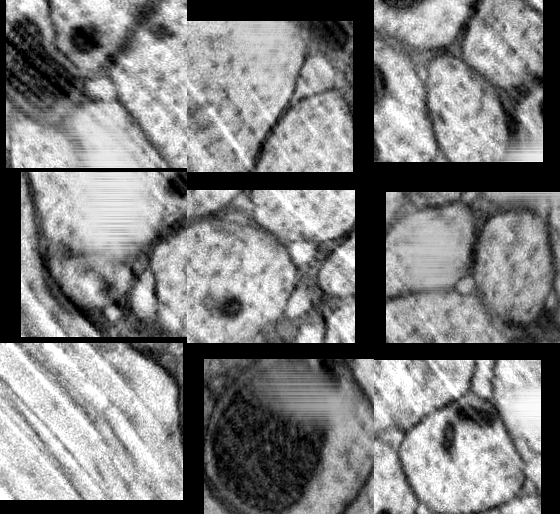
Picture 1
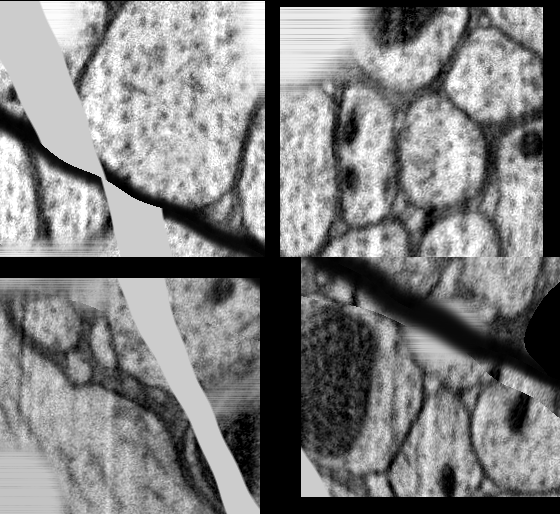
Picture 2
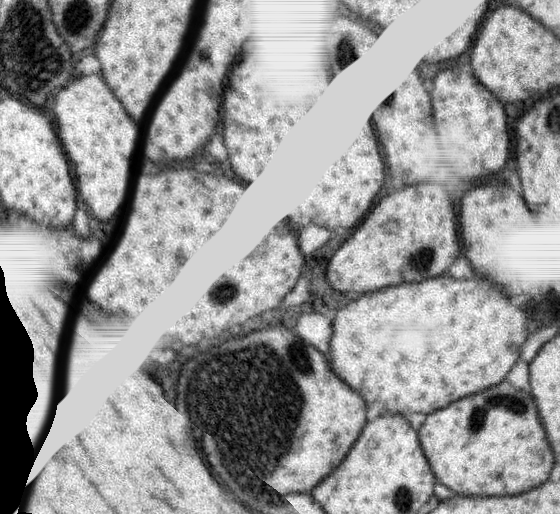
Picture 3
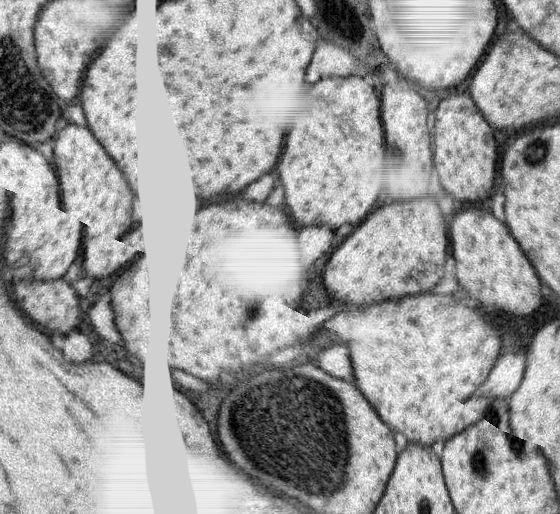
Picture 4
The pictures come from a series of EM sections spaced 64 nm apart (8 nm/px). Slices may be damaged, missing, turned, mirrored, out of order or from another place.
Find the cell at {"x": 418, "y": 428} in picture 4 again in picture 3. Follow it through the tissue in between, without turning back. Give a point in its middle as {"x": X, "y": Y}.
{"x": 422, "y": 348}

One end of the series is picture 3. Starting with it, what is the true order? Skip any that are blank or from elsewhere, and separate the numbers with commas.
3, 1, 2, 4

